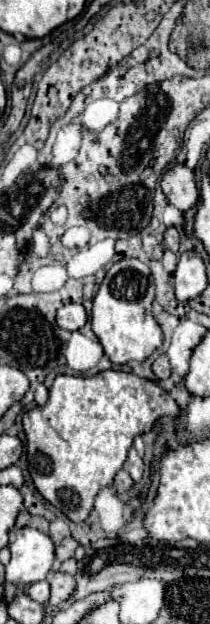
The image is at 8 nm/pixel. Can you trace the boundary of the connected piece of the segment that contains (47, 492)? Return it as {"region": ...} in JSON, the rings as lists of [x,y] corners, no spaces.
{"region":[[[104,370],[96,376],[58,374],[50,386],[50,396],[44,406],[36,406],[22,416],[26,432],[26,454],[30,460],[30,476],[36,490],[52,506],[62,510],[72,522],[84,522],[92,510],[92,502],[100,488],[112,486],[116,472],[124,466],[134,436],[148,432],[158,418],[182,414],[176,402],[164,390],[146,378],[120,370]]]}

